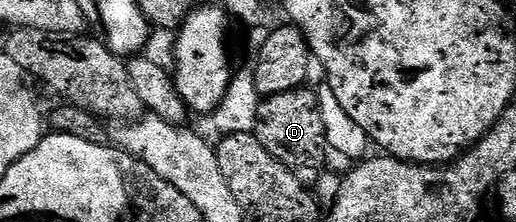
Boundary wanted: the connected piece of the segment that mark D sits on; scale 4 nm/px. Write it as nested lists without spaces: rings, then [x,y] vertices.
[[[309,88],[291,90],[264,98],[256,110],[255,136],[287,170],[292,171],[301,183],[309,184],[316,178],[324,162],[324,125],[320,115],[320,99],[317,91]]]

